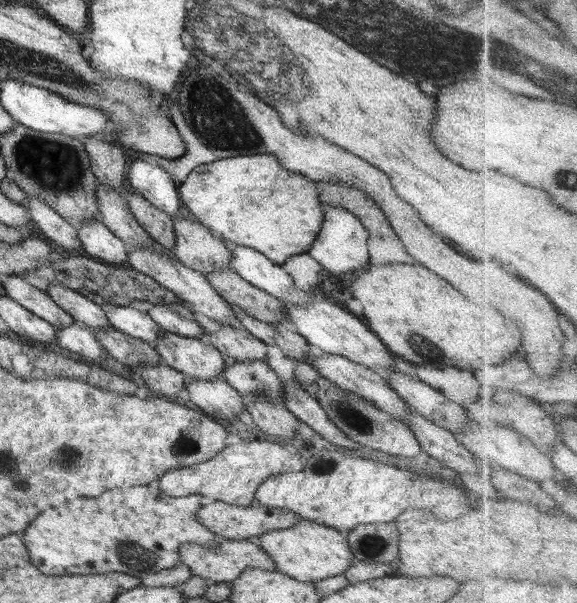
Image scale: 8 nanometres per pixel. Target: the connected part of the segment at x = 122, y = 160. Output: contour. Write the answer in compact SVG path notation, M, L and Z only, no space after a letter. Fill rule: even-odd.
M94 136L81 140L90 157L90 168L97 177L98 186L117 187L127 191L126 170L129 164L118 145L101 142Z

